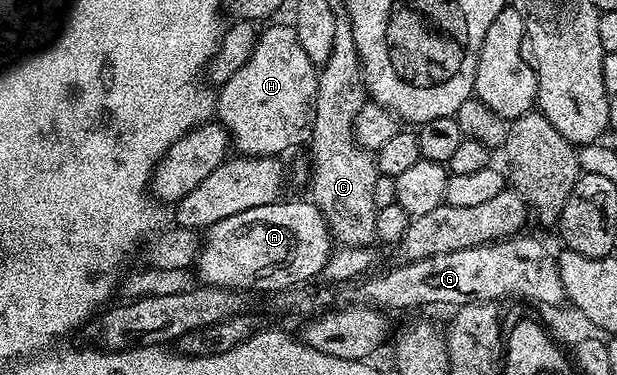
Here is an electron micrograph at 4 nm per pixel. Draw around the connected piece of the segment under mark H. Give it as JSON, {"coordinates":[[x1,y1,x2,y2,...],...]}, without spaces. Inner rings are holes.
{"coordinates":[[275,24,267,29,264,27,249,62,245,62,245,66,241,66,220,87,216,97,216,117,227,129,230,141,240,155,278,157,295,146,304,145,310,139,316,118,318,85,318,67,301,47,294,27,289,24]]}

